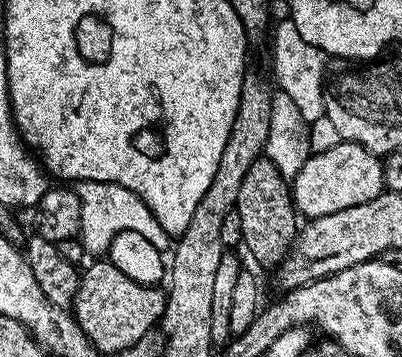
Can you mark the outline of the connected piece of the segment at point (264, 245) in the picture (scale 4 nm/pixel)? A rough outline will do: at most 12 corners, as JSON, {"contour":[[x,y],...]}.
{"contour":[[256,160],[234,211],[242,244],[264,268],[292,249],[298,213],[290,184]]}

